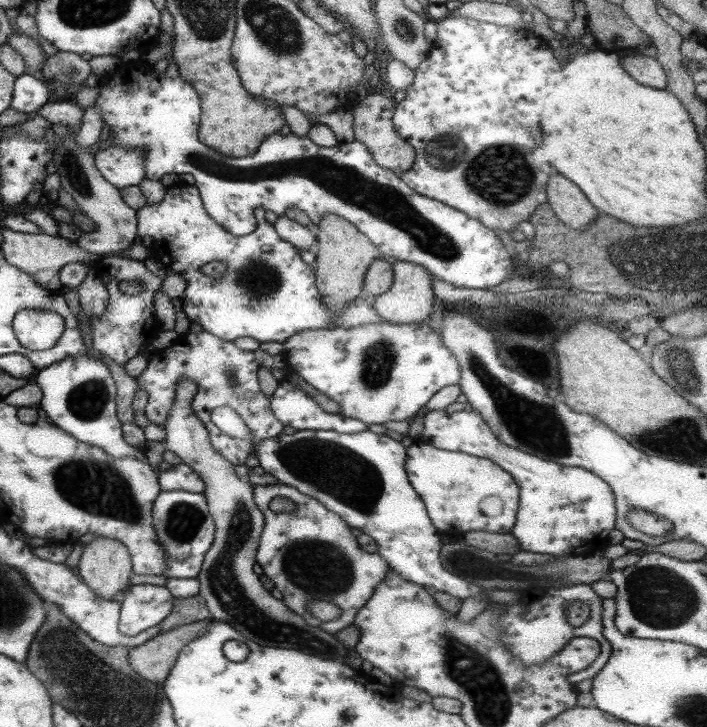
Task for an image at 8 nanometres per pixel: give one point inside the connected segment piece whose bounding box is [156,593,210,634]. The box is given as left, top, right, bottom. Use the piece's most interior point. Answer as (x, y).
(193, 609)

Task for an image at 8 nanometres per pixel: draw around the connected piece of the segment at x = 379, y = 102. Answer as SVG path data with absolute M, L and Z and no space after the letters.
M371 91L351 108L352 127L354 140L365 145L375 164L399 174L409 170L415 158L413 147L407 144L393 128L391 117L394 108L395 103L391 99L379 92Z

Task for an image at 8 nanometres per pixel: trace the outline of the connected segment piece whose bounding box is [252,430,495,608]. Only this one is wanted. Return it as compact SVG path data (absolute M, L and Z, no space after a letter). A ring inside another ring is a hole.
M298 430L293 434L279 433L276 437L257 441L252 452L257 458L260 468L275 477L276 482L296 488L301 494L314 498L327 510L334 512L349 528L357 528L370 536L377 545L377 554L389 564L388 568L409 582L420 587L431 587L432 590L446 592L448 595L463 600L468 596L485 595L488 606L495 602L489 600L489 592L463 580L442 567L439 551L442 544L439 532L431 524L423 501L411 488L405 473L404 462L406 446L391 440L387 436L379 436L373 432L357 432L357 434L337 434L331 430Z

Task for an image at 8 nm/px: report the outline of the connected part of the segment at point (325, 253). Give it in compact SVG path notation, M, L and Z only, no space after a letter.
M331 214L321 216L315 229L315 286L319 291L321 302L337 316L340 310L361 292L367 267L373 260L381 259L383 256L377 252L367 236L361 234L347 220L341 220L339 216Z

